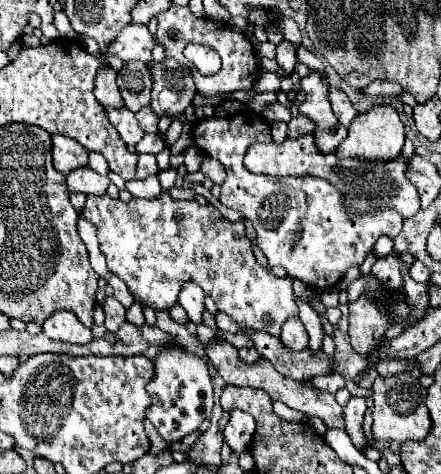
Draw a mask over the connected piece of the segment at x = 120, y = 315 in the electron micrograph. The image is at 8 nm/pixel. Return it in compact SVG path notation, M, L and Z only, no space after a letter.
M108 296L108 298L106 298L104 314L106 314L106 322L104 322L104 326L106 326L108 332L116 332L116 330L126 322L126 318L124 318L126 308L124 308L114 296Z

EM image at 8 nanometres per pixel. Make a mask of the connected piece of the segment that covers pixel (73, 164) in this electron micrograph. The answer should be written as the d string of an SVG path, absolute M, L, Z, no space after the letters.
M54 134L52 136L52 162L54 162L54 168L58 172L68 174L74 168L86 166L88 150L82 144L78 144L76 140L72 140L72 138Z

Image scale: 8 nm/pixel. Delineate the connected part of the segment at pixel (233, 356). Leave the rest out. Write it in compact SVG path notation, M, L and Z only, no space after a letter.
M214 342L212 346L206 346L206 354L208 354L208 360L214 364L214 368L218 370L218 374L226 380L226 384L252 386L252 388L266 390L272 400L280 400L280 402L288 404L290 408L304 412L306 416L318 416L318 418L322 418L322 420L326 422L328 428L340 428L340 430L344 430L344 424L342 424L342 412L344 412L344 410L342 410L342 406L336 402L334 394L324 392L324 390L310 390L310 388L302 386L302 382L288 380L288 378L282 376L270 362L266 362L264 358L260 358L260 360L254 362L254 364L244 364L244 362L238 358L238 348L234 348L232 344L218 344L218 342Z

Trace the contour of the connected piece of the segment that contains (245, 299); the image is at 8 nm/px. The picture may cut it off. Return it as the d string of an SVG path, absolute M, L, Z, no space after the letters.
M162 190L158 198L152 198L152 200L146 200L146 198L132 198L128 204L124 204L124 202L120 202L120 200L112 200L108 194L104 194L104 196L92 196L92 194L90 194L90 196L86 198L82 216L84 216L86 220L90 220L90 222L96 226L100 250L102 250L102 254L106 256L108 268L110 268L116 276L120 276L120 278L124 280L124 284L128 286L128 290L132 292L134 298L138 298L140 302L144 302L144 304L148 304L148 306L152 306L152 308L156 308L156 310L170 310L170 308L178 302L178 294L180 294L180 290L182 290L182 284L184 284L184 282L196 282L198 286L202 286L202 290L204 290L208 296L214 298L218 310L224 312L224 314L228 314L234 322L238 322L238 326L240 326L244 332L256 330L256 332L268 332L268 334L272 334L272 336L278 336L280 326L282 326L288 318L298 316L298 306L296 306L296 302L294 302L294 292L292 292L292 282L290 282L290 278L278 278L274 272L270 272L268 268L260 266L260 264L256 262L254 254L252 254L252 244L250 244L250 240L248 240L248 236L246 236L244 222L242 222L242 220L240 220L240 222L228 222L228 220L226 220L214 206L210 206L210 204L200 206L198 202L190 202L190 200L174 200L166 190Z

